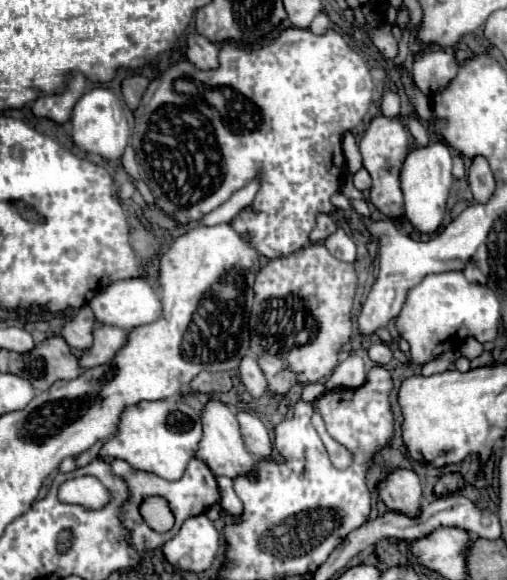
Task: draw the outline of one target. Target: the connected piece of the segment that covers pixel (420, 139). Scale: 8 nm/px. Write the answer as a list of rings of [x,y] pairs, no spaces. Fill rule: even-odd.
[[[415,113],[408,115],[408,117],[409,118],[406,118],[407,129],[412,134],[415,143],[417,145],[428,145],[430,138],[425,126],[421,123],[420,119],[417,118]]]

